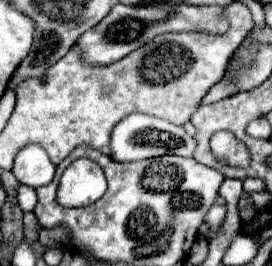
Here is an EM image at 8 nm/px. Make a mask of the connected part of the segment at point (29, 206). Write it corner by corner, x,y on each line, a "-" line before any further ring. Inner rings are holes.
19,186
17,188
17,202
19,202
19,206
21,206
21,210
23,212
31,212
33,208
35,208
35,204
37,204
37,194
35,194
35,190
31,188
31,186

